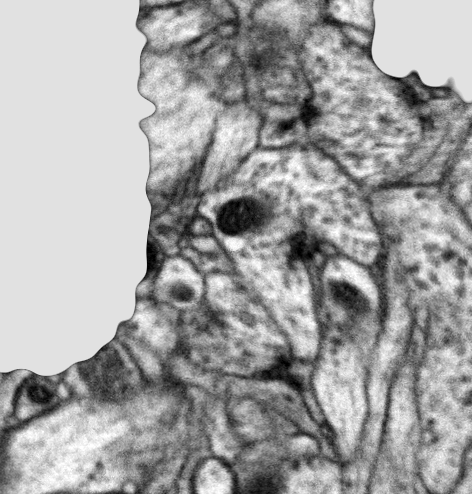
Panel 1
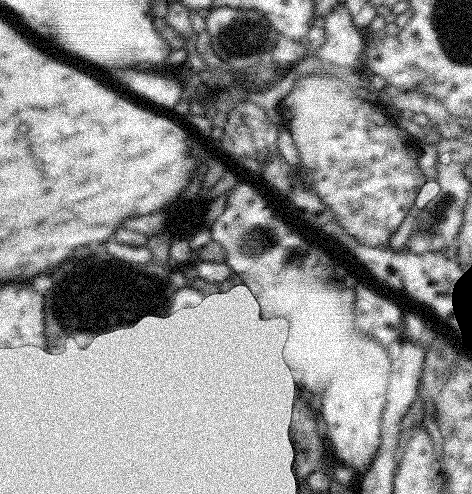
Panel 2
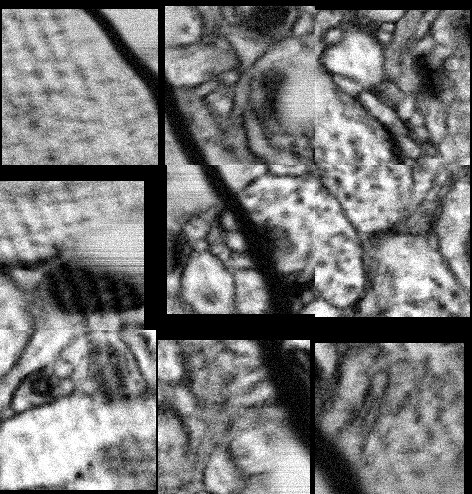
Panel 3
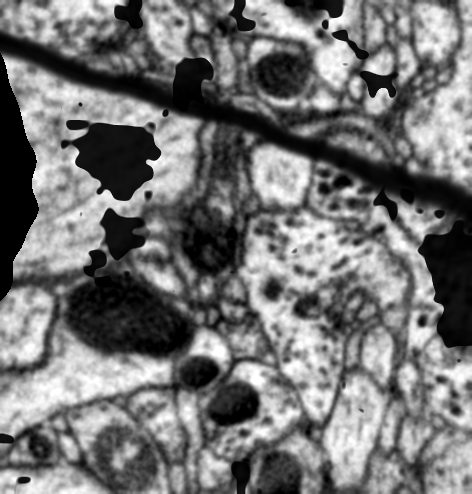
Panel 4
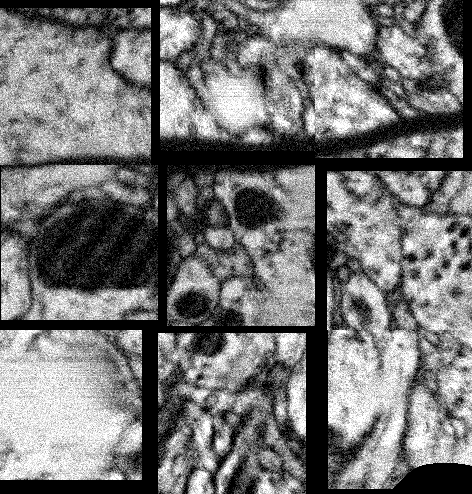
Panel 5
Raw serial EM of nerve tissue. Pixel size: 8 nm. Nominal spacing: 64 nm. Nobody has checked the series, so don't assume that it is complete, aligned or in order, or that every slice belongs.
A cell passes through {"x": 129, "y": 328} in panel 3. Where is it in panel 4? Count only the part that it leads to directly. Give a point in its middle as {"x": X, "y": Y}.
{"x": 154, "y": 408}

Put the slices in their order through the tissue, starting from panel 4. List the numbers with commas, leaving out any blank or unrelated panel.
4, 2, 5, 1, 3

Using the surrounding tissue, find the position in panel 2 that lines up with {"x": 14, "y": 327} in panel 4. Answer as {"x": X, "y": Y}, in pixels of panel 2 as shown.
{"x": 9, "y": 324}

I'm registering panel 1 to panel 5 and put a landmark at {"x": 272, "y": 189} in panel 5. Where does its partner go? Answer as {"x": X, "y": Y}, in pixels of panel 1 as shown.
{"x": 252, "y": 195}

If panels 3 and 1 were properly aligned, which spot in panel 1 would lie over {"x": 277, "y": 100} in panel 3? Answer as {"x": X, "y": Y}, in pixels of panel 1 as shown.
{"x": 275, "y": 52}

